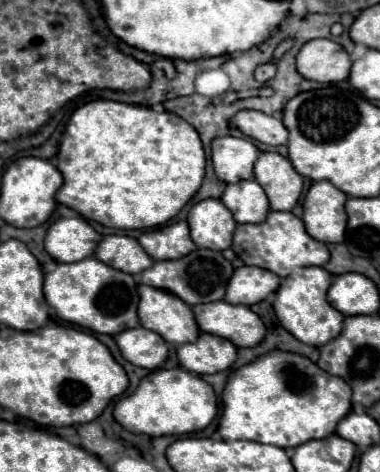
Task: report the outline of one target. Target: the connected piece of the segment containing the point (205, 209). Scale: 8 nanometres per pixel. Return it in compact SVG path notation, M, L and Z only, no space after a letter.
M203 199L195 203L187 215L191 239L197 247L225 251L231 247L233 231L237 227L231 211L219 199Z

